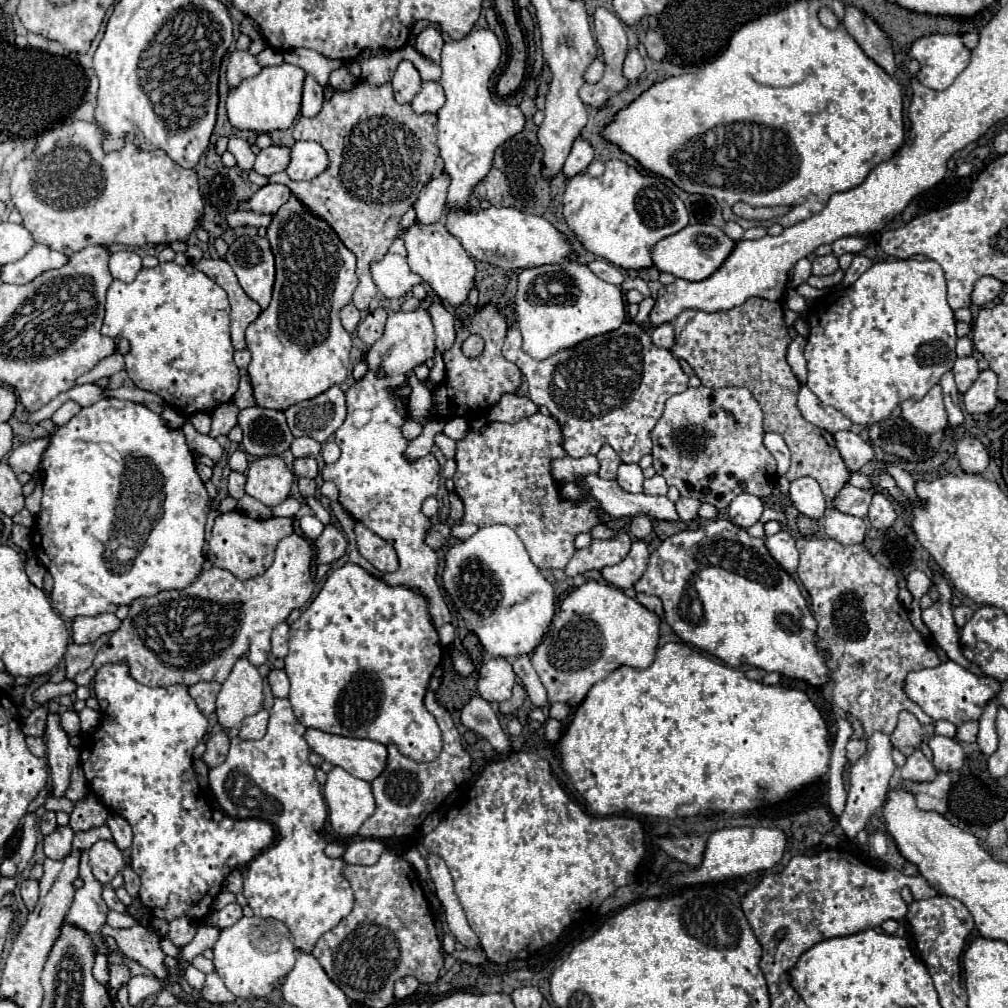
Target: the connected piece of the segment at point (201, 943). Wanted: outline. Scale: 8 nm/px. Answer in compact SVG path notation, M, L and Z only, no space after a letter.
M201 925L201 927L197 929L195 939L193 939L189 945L185 945L185 947L179 951L181 963L183 963L183 961L191 961L193 957L201 955L205 949L213 947L213 945L215 945L215 941L217 941L217 937L219 937L219 929L217 929L217 927Z

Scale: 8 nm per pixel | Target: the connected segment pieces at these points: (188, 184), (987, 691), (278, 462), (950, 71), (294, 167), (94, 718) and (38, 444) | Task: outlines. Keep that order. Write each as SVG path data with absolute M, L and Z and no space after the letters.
M71 121L69 125L51 129L49 133L45 133L39 143L37 149L23 159L17 167L15 167L15 175L11 181L11 201L17 207L17 211L23 215L23 225L31 231L33 239L37 243L47 245L49 249L61 251L65 255L71 255L73 251L79 251L87 245L113 245L113 243L125 243L125 245L133 245L133 247L143 247L143 245L167 245L171 241L187 241L189 233L195 229L195 225L199 223L201 215L203 215L203 199L199 193L199 185L197 185L197 173L179 167L177 163L171 161L171 157L165 151L139 151L133 143L131 137L127 137L127 143L121 151L113 151L113 153L103 153L101 149L101 131L99 127L95 127L95 123L91 121Z
M947 661L933 669L921 669L921 671L909 671L903 681L905 695L915 701L933 721L945 719L955 725L961 725L969 719L979 719L983 713L983 707L987 699L995 697L995 691L999 691L999 681L991 677L977 677L965 667Z
M271 455L255 459L249 465L245 493L271 509L289 497L291 485L293 485L291 469L287 469L281 457Z
M935 33L915 41L909 49L909 57L921 63L917 79L933 91L943 91L969 65L971 51L963 45L963 33Z
M297 141L291 147L291 161L285 171L293 181L303 181L323 173L327 169L327 163L327 153L323 151L323 147L319 147L319 143Z
M85 707L85 709L79 711L79 719L81 719L81 731L91 731L91 733L93 733L93 731L99 727L101 715L99 715L97 711Z
M35 439L35 441L29 441L17 449L13 449L9 453L9 459L7 463L11 465L11 469L15 473L35 473L39 469L39 463L41 463L41 457L43 457L43 451L47 449L49 441L47 439Z

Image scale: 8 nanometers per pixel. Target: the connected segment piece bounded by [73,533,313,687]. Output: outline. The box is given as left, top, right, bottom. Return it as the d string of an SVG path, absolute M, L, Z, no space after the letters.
M297 533L283 537L275 547L273 565L259 577L239 581L225 569L209 569L199 579L175 591L163 591L155 597L139 597L123 619L121 627L97 651L93 665L73 681L89 685L99 667L107 663L127 663L129 675L149 687L183 683L187 687L199 681L223 683L237 659L245 657L253 667L267 661L273 629L287 619L293 609L301 609L313 593L311 579L313 549Z

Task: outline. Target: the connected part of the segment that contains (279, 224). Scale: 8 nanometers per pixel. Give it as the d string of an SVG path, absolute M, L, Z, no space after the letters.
M295 195L273 213L267 239L275 255L277 275L269 307L245 331L251 351L247 371L255 403L285 411L347 377L351 335L343 329L339 311L351 303L357 287L355 255L341 243L331 225L315 217Z

